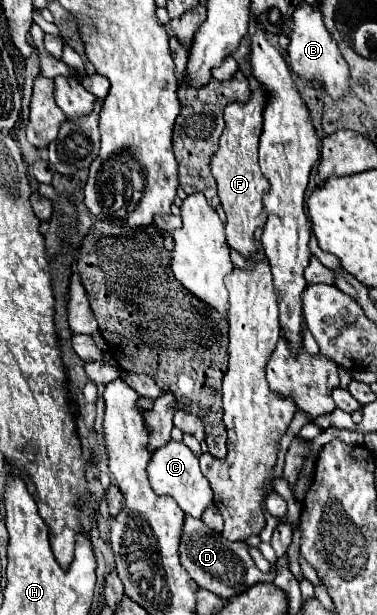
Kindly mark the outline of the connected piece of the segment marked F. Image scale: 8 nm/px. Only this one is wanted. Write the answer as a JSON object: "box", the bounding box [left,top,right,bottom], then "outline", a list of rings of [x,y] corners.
{"box":[211,88,271,260],"outline":[[[261,88],[253,90],[251,98],[245,104],[229,104],[225,108],[225,132],[221,134],[221,144],[217,154],[211,160],[211,174],[217,180],[219,200],[227,214],[225,232],[227,244],[231,250],[239,252],[245,260],[253,260],[255,254],[255,230],[265,226],[263,194],[271,188],[269,180],[263,176],[257,158],[257,144],[261,136]]]}

